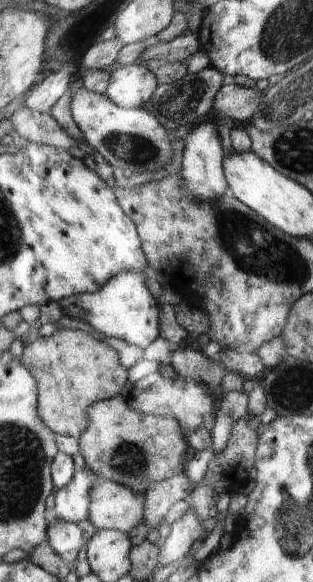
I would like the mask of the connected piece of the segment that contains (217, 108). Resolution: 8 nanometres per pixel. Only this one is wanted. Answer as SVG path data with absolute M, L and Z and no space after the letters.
M238 84L223 85L213 99L213 113L222 121L252 119L263 103L263 92Z

